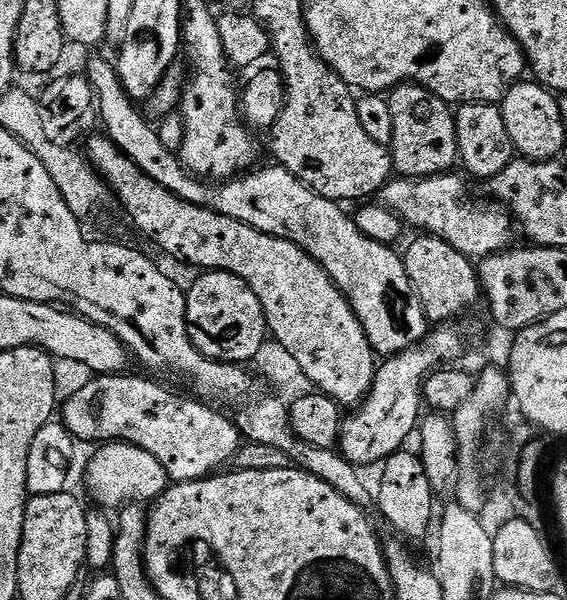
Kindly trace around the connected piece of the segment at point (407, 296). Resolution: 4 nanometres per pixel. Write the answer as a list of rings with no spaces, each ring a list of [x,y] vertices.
[[[105,57],[91,58],[83,73],[96,97],[99,125],[101,129],[105,128],[102,129],[104,136],[111,138],[131,158],[135,167],[155,179],[159,187],[167,187],[171,195],[187,203],[239,219],[239,223],[247,223],[247,227],[287,239],[295,243],[295,247],[307,251],[307,255],[311,255],[311,259],[331,275],[351,303],[359,323],[363,323],[363,331],[374,354],[382,358],[393,357],[425,340],[431,323],[425,317],[419,295],[407,275],[402,254],[392,245],[367,239],[352,216],[341,210],[344,208],[338,202],[319,195],[291,175],[291,171],[280,167],[257,167],[217,184],[190,173],[182,165],[180,156],[163,145],[158,130],[153,125],[149,126],[150,118],[139,111],[123,91],[116,64],[110,58],[109,61]]]

